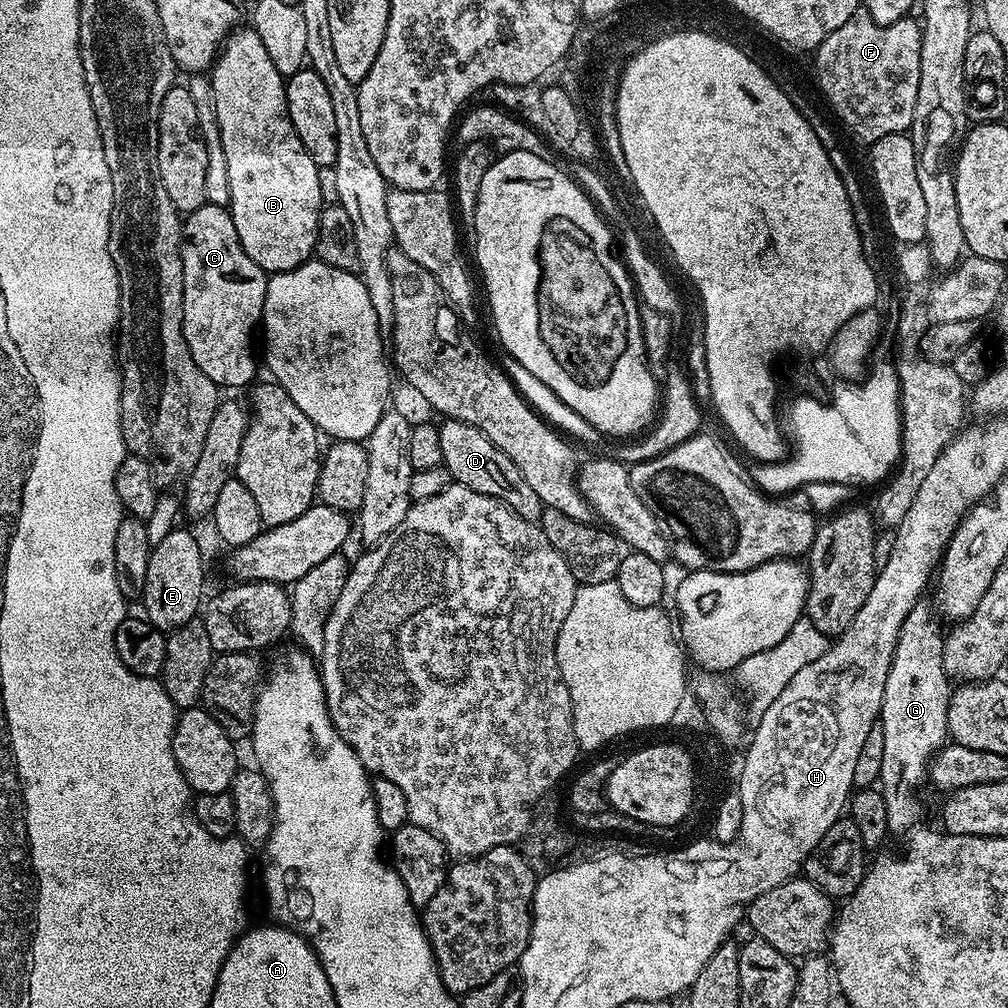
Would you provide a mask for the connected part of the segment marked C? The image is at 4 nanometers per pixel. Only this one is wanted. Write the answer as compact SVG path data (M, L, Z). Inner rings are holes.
M209 203L183 217L180 253L184 279L186 346L198 370L202 370L202 374L206 374L206 378L210 378L210 382L214 382L217 388L247 389L257 379L256 360L252 357L252 335L255 332L257 335L264 318L269 273L262 271L258 262L254 262L254 258L250 258L250 254L242 250L242 242L238 242L238 230L234 230L231 211Z

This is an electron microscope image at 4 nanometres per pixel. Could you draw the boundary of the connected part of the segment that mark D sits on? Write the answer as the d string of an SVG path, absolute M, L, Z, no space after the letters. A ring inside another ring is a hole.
M445 419L443 423L439 425L440 445L443 466L448 469L451 479L470 490L478 490L478 494L496 497L522 518L539 521L545 507L538 494L534 494L526 483L526 478L522 478L522 470L518 470L518 466L514 466L514 462L510 462L510 458L506 458L506 454L502 454L486 434L482 434L482 430L461 420Z

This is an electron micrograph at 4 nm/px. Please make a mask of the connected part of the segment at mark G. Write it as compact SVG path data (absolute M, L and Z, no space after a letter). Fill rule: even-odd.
M916 604L906 622L902 622L890 674L886 674L886 690L882 690L878 727L882 730L885 750L882 750L878 788L884 793L886 822L892 834L911 833L921 823L924 808L920 805L920 787L928 780L932 757L949 739L948 707L954 688L942 662L945 633L940 632L942 620L937 609L927 608L926 604Z

